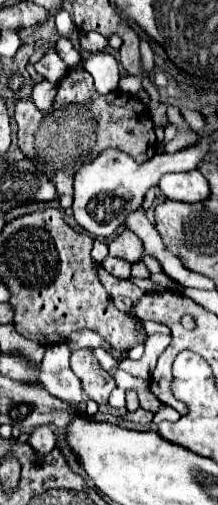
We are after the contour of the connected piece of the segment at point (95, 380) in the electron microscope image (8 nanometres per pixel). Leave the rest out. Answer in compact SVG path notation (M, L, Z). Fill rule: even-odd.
M73 351L71 369L83 381L83 391L87 393L89 399L97 401L99 405L109 399L111 391L115 389L115 379L97 365L97 359L93 357L91 351L89 353Z

